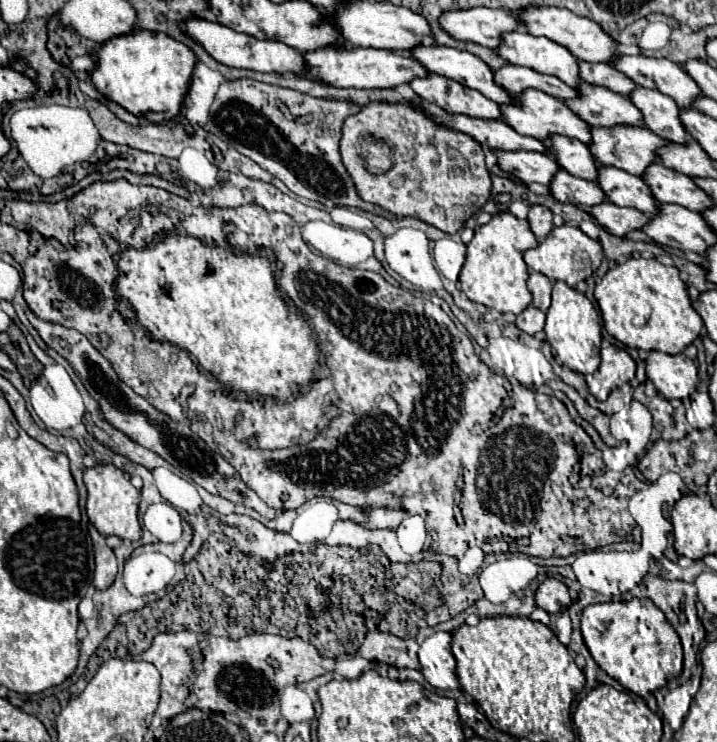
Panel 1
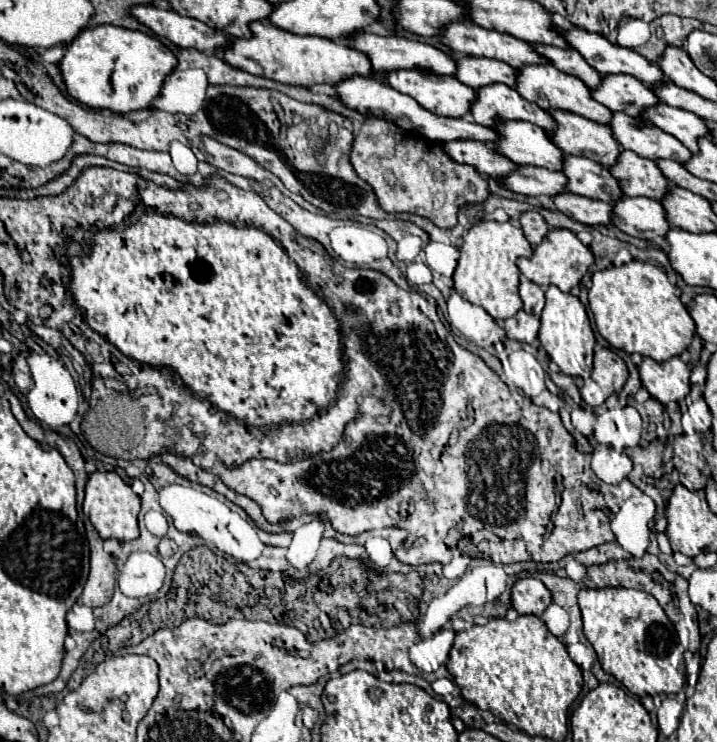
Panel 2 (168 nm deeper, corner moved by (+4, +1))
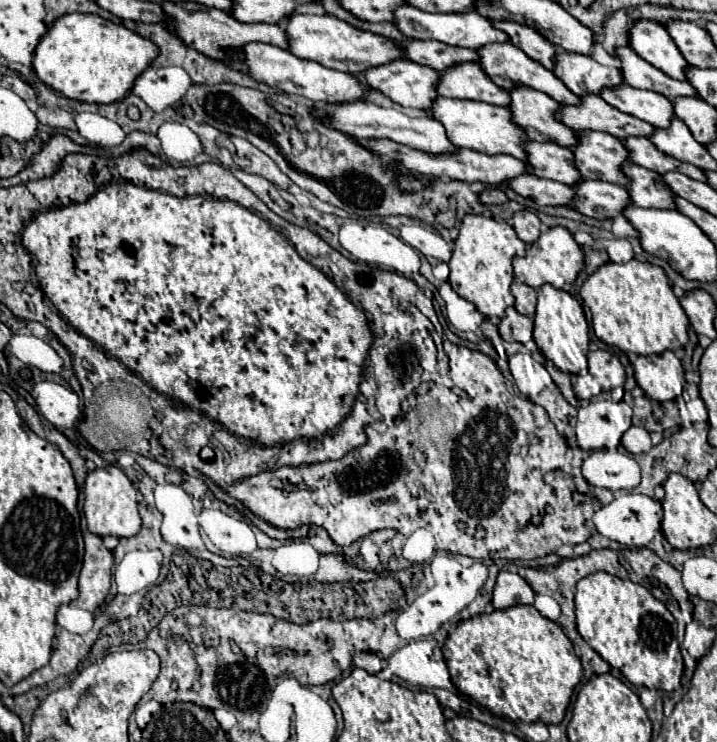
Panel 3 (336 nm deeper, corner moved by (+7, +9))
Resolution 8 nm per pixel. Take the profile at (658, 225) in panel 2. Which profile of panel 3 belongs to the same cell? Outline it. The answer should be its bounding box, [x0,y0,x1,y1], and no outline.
[569,179,631,219]

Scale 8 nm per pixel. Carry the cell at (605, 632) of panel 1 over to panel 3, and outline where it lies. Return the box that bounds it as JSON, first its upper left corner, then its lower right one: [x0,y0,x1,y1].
[575,573,683,691]

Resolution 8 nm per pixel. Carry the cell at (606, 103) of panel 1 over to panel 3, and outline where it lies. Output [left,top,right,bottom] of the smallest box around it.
[477,43,579,105]

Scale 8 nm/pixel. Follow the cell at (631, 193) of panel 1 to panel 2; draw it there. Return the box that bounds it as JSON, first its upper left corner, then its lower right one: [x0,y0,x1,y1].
[564,155,624,203]

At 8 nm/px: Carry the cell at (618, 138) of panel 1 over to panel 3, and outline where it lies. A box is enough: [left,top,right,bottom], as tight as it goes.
[507,87,577,147]

